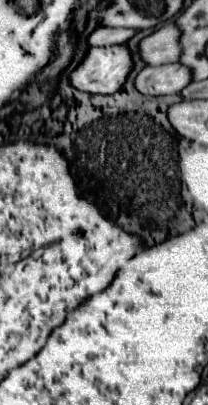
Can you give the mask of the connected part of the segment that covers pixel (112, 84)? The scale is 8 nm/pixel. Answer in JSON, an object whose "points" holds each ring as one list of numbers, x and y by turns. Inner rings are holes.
{"points":[[126,45,92,47,70,75,70,81,80,91,112,95,124,87,132,67,134,61]]}

